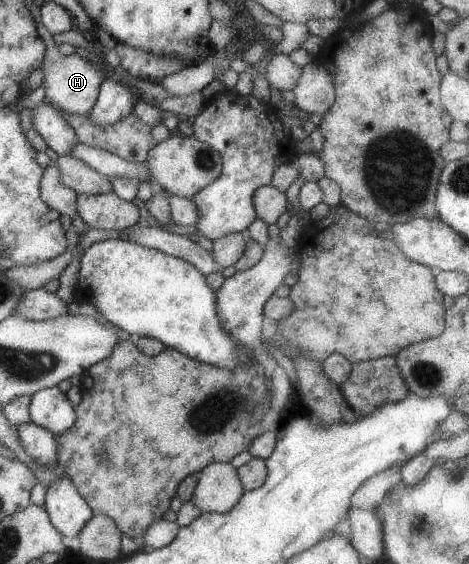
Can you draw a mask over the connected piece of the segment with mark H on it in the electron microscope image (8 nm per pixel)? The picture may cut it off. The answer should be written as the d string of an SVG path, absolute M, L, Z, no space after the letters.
M38 24L38 32L40 32L39 37L45 44L45 53L41 62L42 86L45 88L44 98L48 99L52 106L58 107L65 113L88 116L95 103L100 83L103 81L100 77L100 71L96 69L89 57L83 59L75 52L69 55L59 53L57 46L52 41L52 35L44 32L42 24Z

